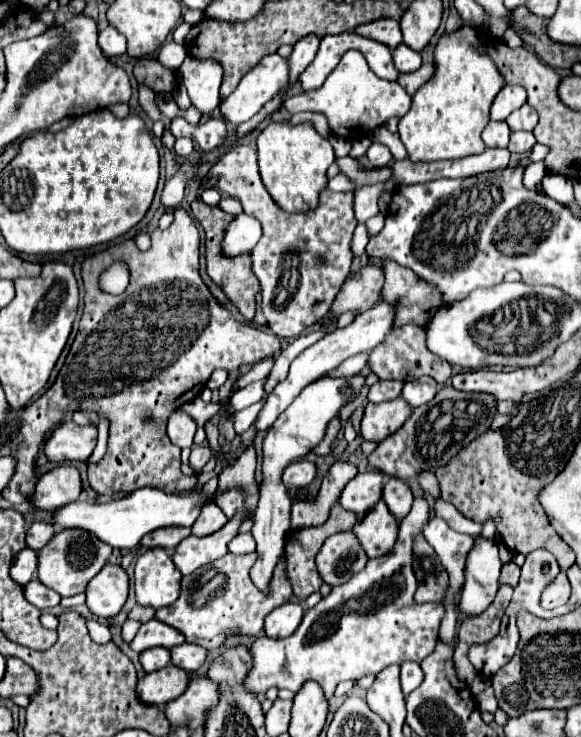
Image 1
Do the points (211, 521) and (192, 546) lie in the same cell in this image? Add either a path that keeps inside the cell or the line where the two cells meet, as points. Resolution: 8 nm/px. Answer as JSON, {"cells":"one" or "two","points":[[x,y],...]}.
{"cells":"two","points":[[191,535],[199,537],[209,536],[210,534],[214,534],[214,532],[220,530],[220,528],[223,528],[229,521]]}

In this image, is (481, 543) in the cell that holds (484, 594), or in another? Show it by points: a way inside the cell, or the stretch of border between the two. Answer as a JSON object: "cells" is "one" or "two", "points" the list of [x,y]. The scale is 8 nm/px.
{"cells":"one","points":[[481,594],[470,579]]}

